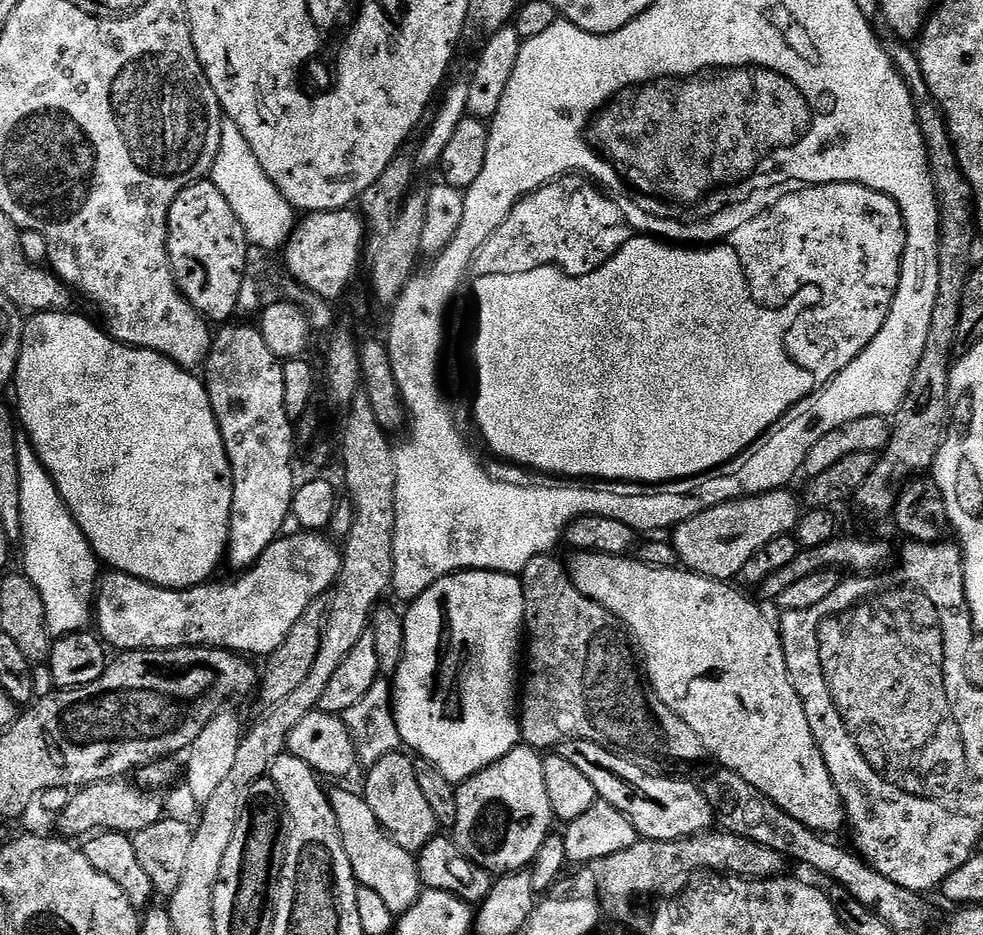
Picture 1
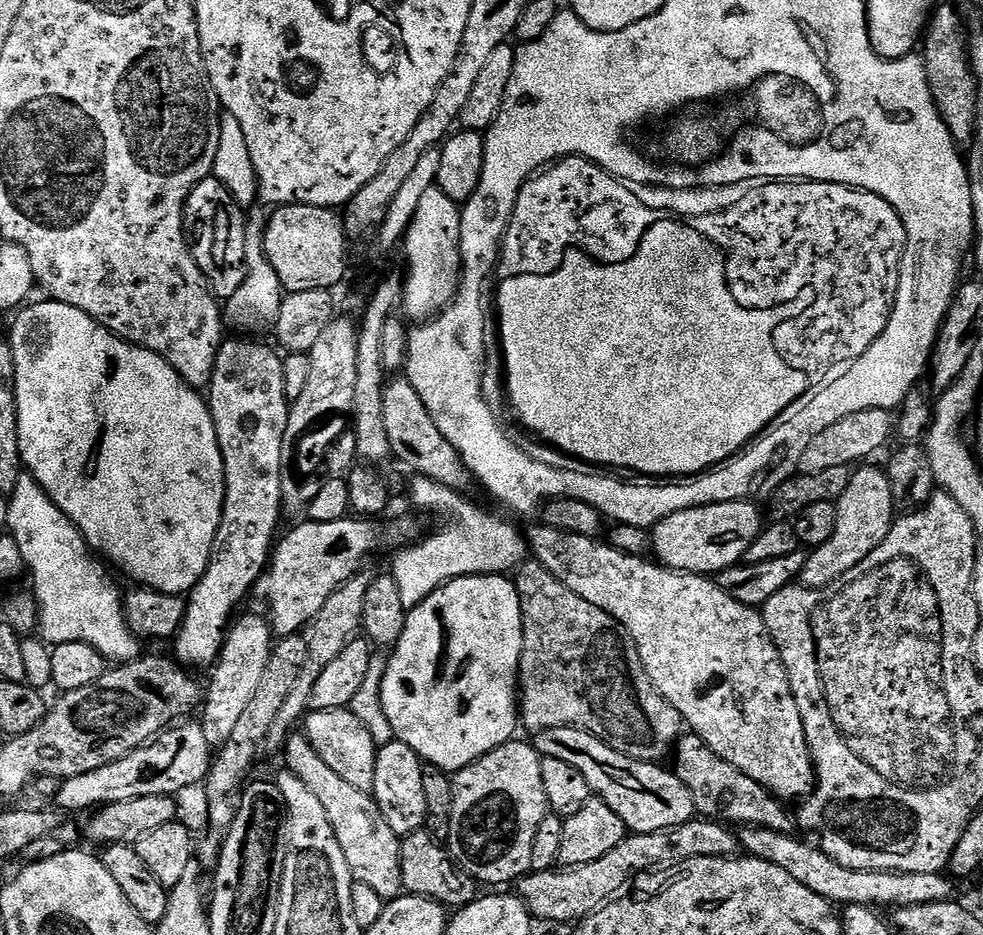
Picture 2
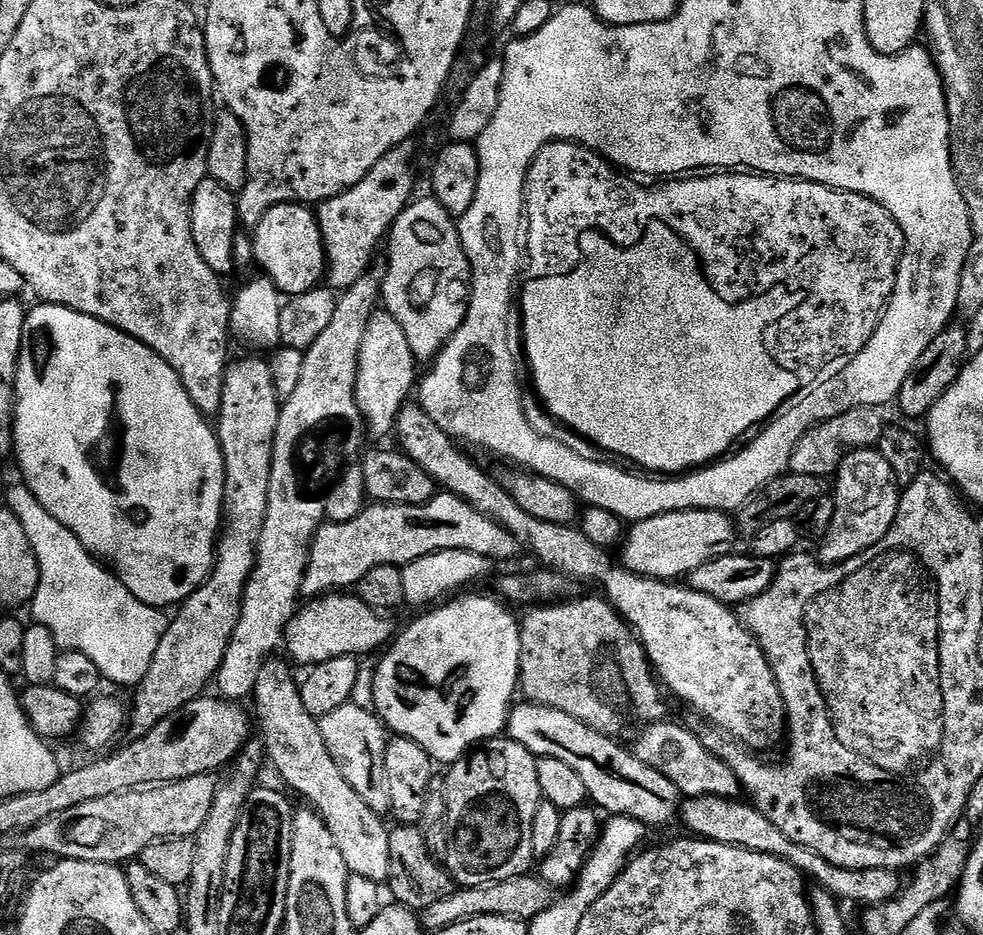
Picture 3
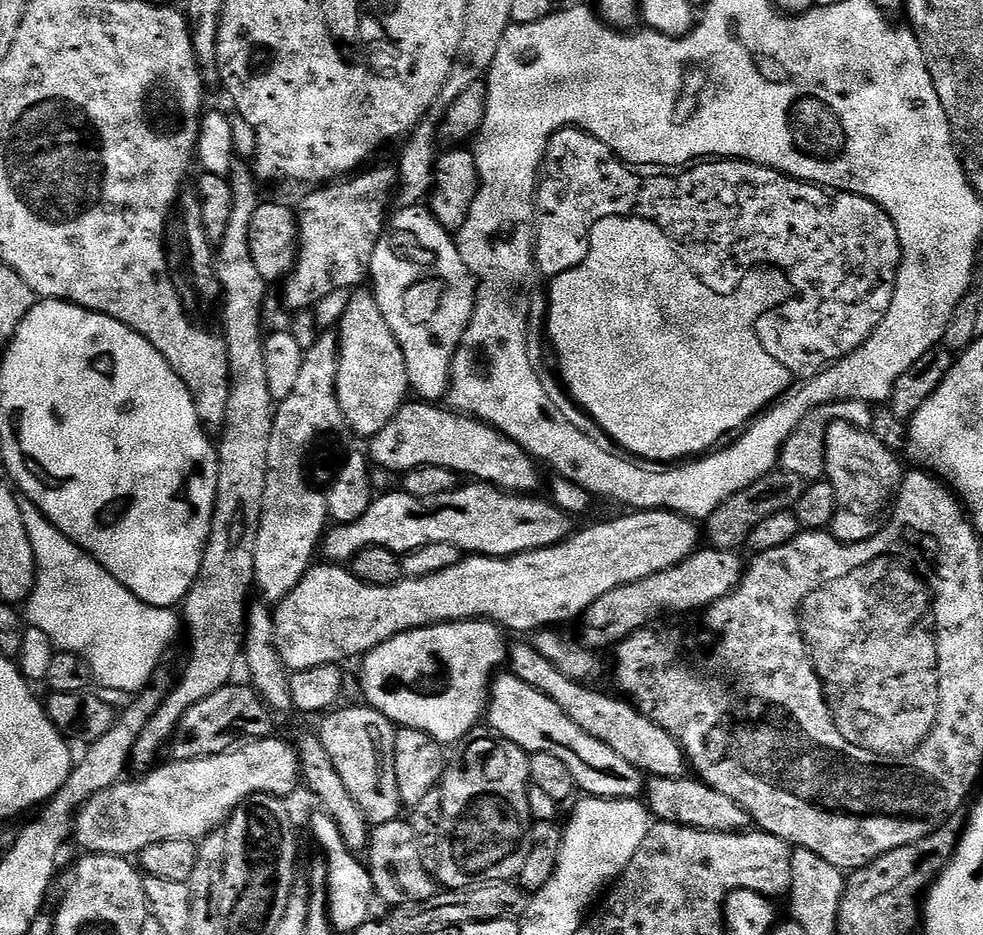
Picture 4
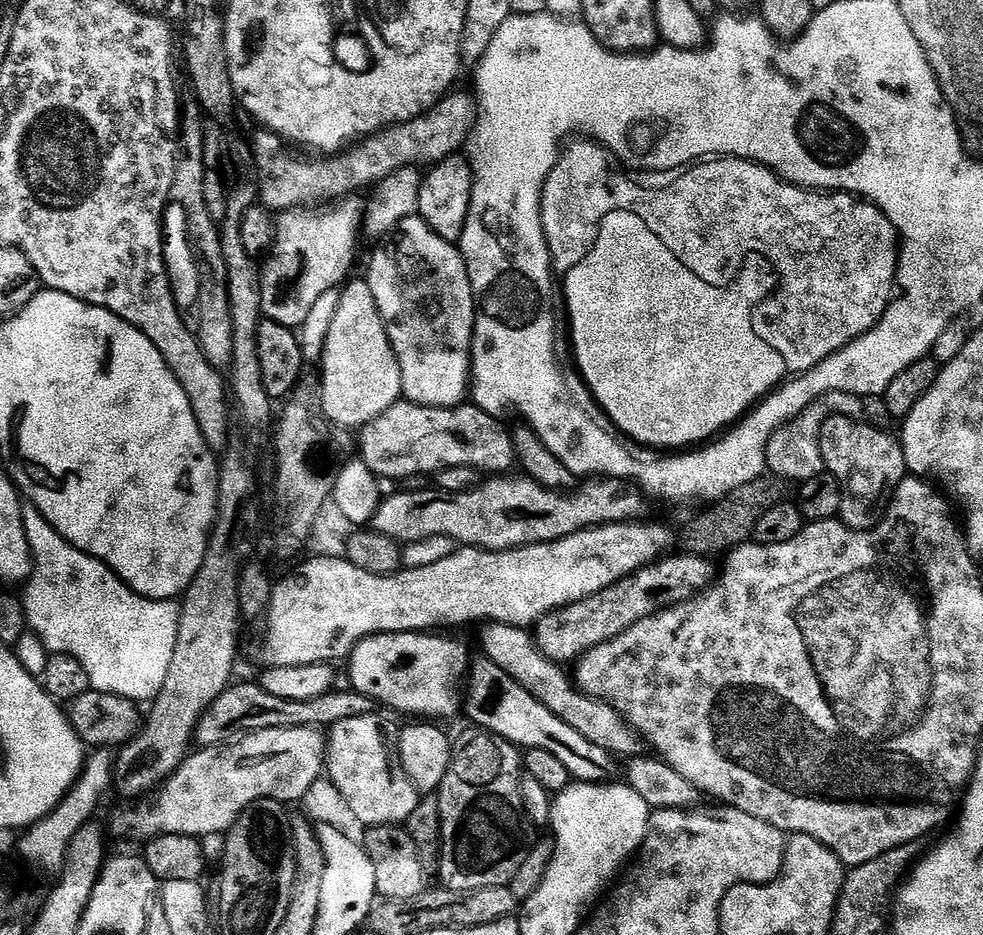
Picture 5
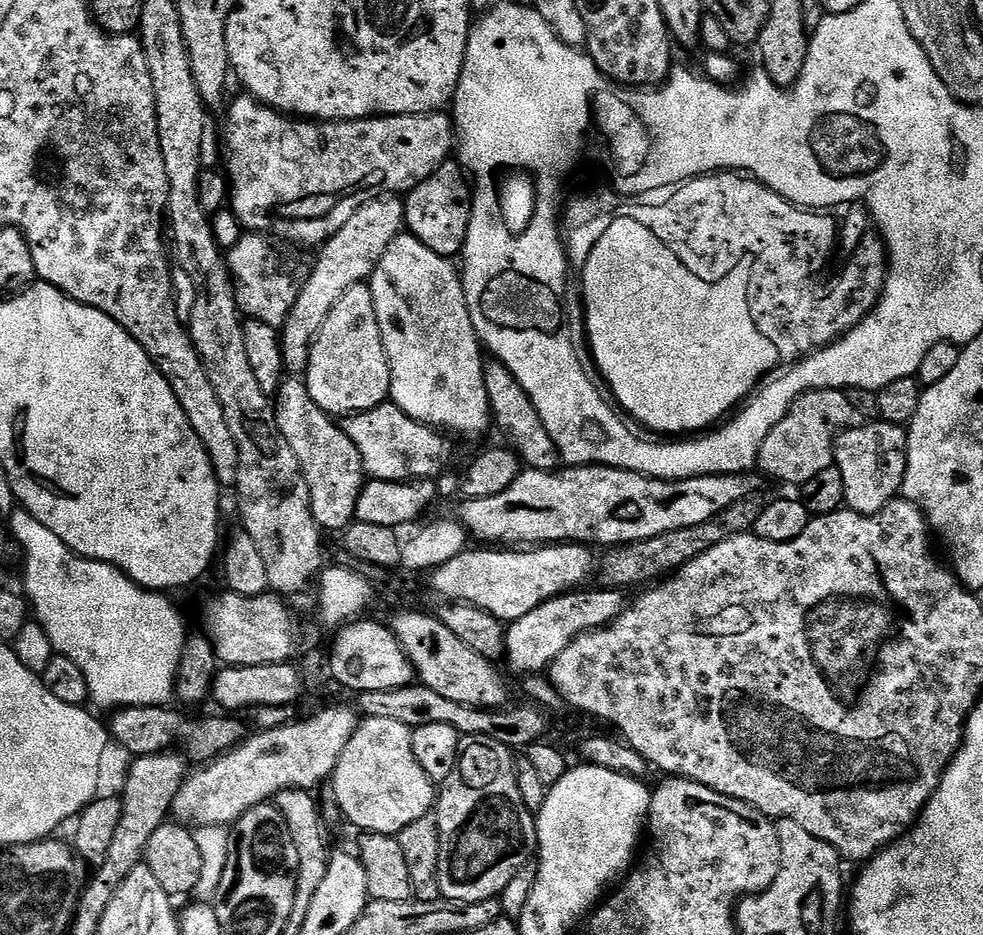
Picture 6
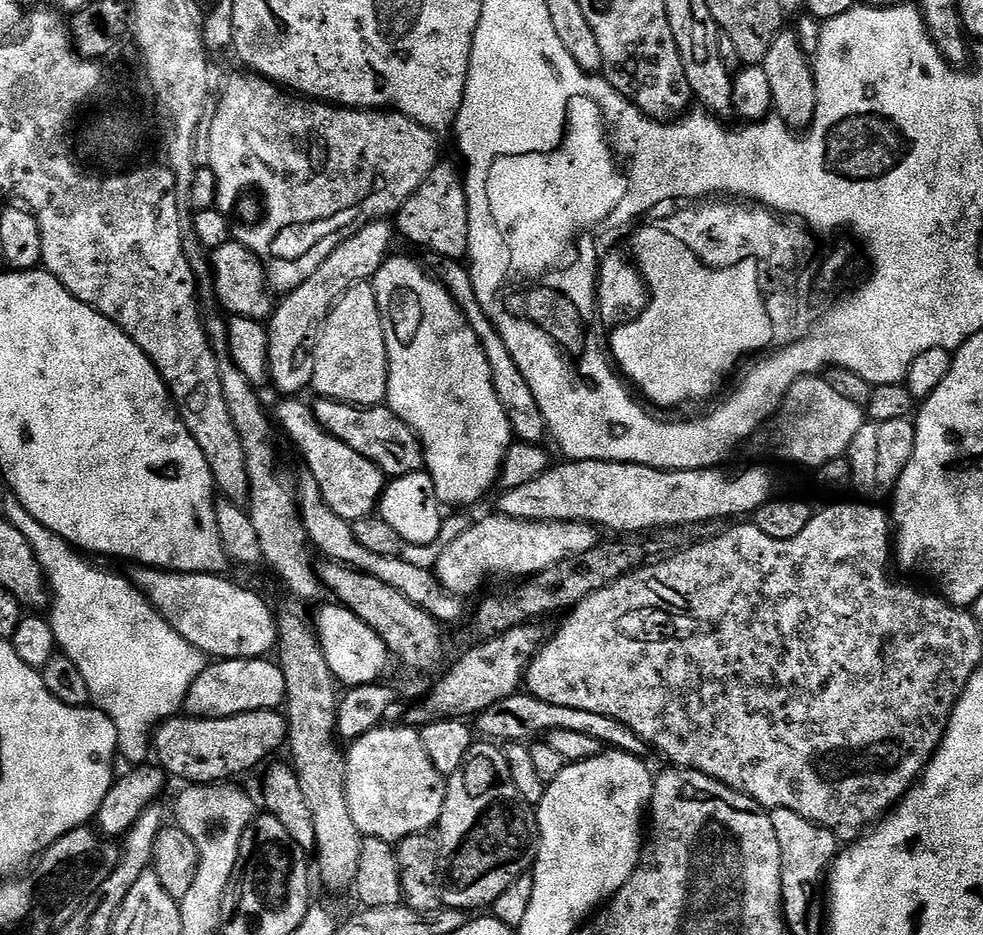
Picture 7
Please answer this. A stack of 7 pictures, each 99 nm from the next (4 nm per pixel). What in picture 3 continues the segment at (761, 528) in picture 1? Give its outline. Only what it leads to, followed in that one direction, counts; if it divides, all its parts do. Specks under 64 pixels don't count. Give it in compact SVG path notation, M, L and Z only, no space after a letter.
M695 508L694 510L682 510L670 514L658 514L658 518L635 521L627 529L622 541L622 549L624 548L624 560L622 562L625 567L640 576L648 576L651 580L676 582L681 578L691 576L694 570L698 570L698 566L702 566L719 556L728 555L737 547L736 536L738 537L736 521L727 512Z

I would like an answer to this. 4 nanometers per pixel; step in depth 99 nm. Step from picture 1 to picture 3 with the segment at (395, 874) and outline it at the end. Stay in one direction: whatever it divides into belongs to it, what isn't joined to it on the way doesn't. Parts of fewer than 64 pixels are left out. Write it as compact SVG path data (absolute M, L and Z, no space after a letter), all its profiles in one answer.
M269 658L262 670L258 670L254 693L255 719L264 720L262 739L267 763L276 767L277 774L284 779L283 787L289 793L305 796L309 800L305 801L326 822L330 834L334 834L334 842L338 842L338 850L342 850L349 873L383 885L390 874L389 825L384 825L385 817L370 810L362 794L342 778L338 762L334 762L330 750L326 750L319 719L312 716L310 710L306 710L306 702L302 702L300 684L288 669L289 661L276 659Z

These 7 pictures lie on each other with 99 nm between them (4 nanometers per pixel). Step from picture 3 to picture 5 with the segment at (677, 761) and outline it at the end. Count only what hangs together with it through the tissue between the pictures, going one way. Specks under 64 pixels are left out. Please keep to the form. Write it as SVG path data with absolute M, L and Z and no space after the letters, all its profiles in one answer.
M493 620L481 628L484 628L480 632L480 648L484 651L481 653L487 660L494 662L498 670L506 670L506 674L510 674L510 678L514 678L514 682L518 682L522 690L526 690L535 700L542 702L542 706L546 706L550 714L558 714L558 718L562 718L566 726L578 730L582 738L587 738L594 742L594 746L612 753L613 757L631 758L641 755L642 741L629 726L628 721L621 718L608 704L584 695L576 687L573 677L564 673L567 671L561 665L546 658L538 650L533 633L527 627Z

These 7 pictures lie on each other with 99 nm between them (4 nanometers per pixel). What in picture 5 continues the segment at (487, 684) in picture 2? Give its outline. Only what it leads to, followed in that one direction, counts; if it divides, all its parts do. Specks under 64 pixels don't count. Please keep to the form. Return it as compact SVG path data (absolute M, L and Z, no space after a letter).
M381 632L378 636L365 636L363 640L357 644L351 656L347 657L348 676L352 679L351 687L357 692L361 692L363 696L369 696L371 700L376 701L377 705L393 708L396 712L409 712L412 718L440 718L436 716L452 716L458 712L458 696L456 700L456 660L452 657L452 648L443 640L440 634L425 634L423 632Z

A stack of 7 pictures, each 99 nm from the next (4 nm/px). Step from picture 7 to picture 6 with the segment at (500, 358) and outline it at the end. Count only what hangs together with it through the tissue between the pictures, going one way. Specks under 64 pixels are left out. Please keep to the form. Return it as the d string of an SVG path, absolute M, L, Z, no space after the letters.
M489 359L484 365L483 380L486 382L486 394L492 411L492 424L505 436L507 447L520 458L525 469L533 468L543 472L554 472L561 467L560 452L554 446L554 438L550 438L550 430L546 430L546 422L542 422L540 412L530 402L530 394L522 390L522 382L510 374L510 370L501 360Z

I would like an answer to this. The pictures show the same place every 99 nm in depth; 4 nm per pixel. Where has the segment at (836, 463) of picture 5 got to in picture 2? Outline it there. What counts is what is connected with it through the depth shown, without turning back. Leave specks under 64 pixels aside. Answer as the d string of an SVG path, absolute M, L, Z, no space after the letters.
M860 466L853 471L850 486L846 486L846 490L842 490L839 500L835 503L838 510L838 523L834 526L834 534L830 537L830 542L822 542L822 546L808 552L799 578L799 583L803 584L805 588L825 588L830 586L830 582L838 582L838 578L842 578L842 574L848 573L849 570L854 570L854 566L858 566L858 562L862 562L862 558L874 554L874 550L878 550L878 546L882 546L882 542L886 542L886 534L890 534L894 523L894 515L892 516L894 505L887 471L883 467L864 467L868 466Z

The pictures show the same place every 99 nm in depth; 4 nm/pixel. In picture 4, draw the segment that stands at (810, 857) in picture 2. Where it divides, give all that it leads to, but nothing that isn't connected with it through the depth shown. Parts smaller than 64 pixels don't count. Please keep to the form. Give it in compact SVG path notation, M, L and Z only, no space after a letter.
M653 776L646 784L646 807L657 821L665 824L681 824L707 832L743 832L753 827L752 816L745 808L738 806L734 798L718 794L699 778L662 778Z

